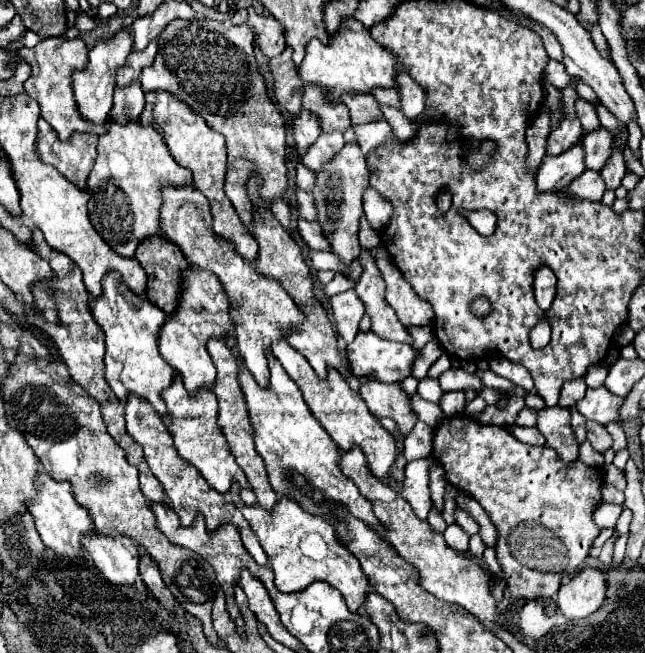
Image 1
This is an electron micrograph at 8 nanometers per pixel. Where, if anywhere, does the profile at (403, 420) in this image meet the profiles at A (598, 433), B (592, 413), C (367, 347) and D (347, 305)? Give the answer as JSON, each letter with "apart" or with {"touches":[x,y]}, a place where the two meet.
{"A":"apart","B":"apart","C":{"touches":[384,381]},"D":"apart"}

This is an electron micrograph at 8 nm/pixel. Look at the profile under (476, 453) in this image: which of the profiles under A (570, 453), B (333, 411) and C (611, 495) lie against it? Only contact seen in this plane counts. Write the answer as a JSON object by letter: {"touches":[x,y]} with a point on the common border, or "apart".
{"A":{"touches":[558,457]},"B":"apart","C":{"touches":[600,491]}}

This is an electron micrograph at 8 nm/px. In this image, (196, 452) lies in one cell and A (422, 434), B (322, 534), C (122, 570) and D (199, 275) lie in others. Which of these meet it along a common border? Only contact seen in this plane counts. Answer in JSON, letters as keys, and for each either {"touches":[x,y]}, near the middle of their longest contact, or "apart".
{"A":"apart","B":{"touches":[240,494]},"C":"apart","D":{"touches":[187,390]}}

